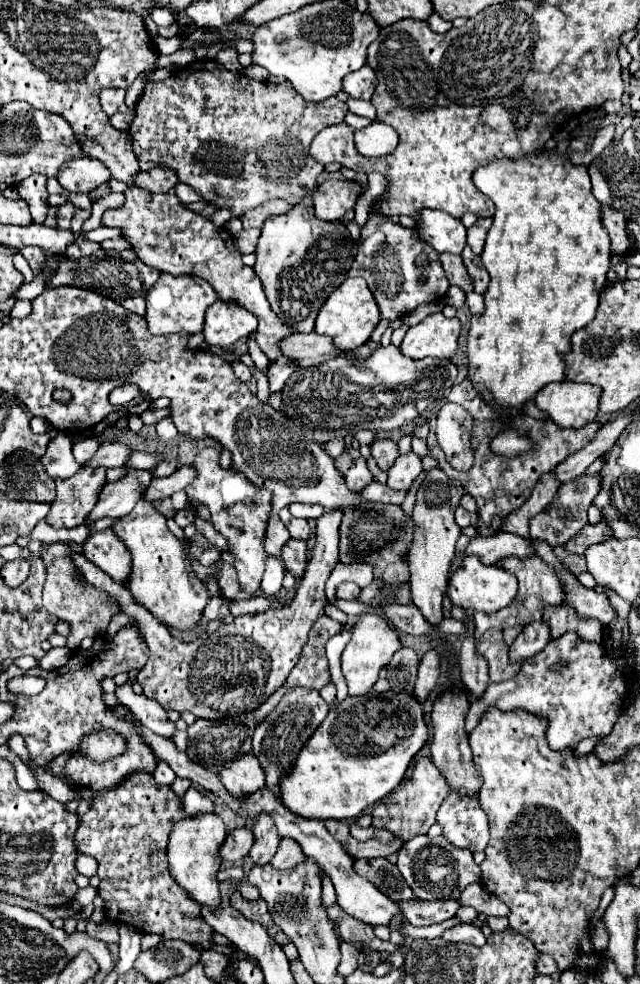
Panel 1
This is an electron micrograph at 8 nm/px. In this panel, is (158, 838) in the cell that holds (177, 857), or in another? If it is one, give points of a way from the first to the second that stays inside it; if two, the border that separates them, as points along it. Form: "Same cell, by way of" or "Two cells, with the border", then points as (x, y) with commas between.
Two cells, with the border (189, 816), (189, 819), (180, 821), (172, 829), (167, 846), (170, 875), (186, 891), (186, 895), (189, 895)

